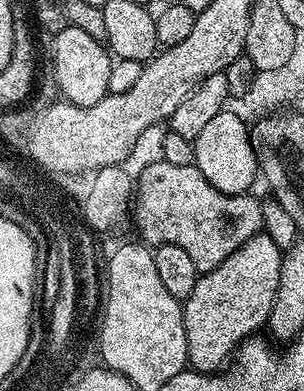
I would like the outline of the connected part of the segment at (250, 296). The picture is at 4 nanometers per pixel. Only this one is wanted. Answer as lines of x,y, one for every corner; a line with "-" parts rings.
267,234
251,237
223,265
198,274
191,297
183,300
187,333
188,366
202,373
217,373
246,339
266,326
279,289
279,269
283,248

